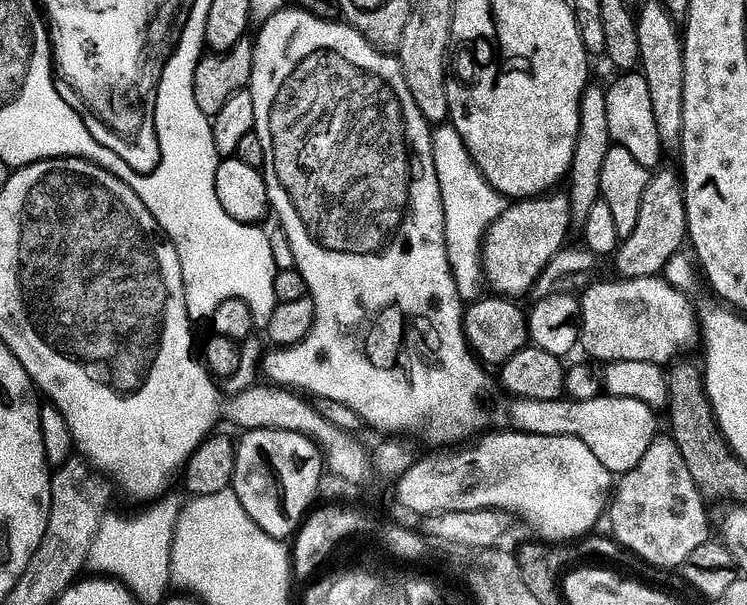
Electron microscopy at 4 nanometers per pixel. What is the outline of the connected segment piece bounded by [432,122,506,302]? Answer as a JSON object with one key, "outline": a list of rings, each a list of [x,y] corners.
{"outline":[[[445,122],[433,131],[432,149],[444,203],[444,233],[448,243],[448,261],[461,300],[472,302],[481,295],[480,287],[483,289],[486,284],[482,253],[488,229],[505,215],[506,200],[488,185],[488,179],[480,172],[480,167],[472,159],[468,147],[464,145],[464,139],[451,123]]]}

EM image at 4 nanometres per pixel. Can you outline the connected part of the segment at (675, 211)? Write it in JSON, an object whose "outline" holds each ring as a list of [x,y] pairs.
{"outline":[[[666,166],[661,167],[649,179],[646,194],[642,194],[642,206],[638,210],[638,226],[614,253],[616,268],[625,280],[637,280],[647,276],[660,276],[670,258],[681,255],[688,238],[686,202],[681,179]]]}

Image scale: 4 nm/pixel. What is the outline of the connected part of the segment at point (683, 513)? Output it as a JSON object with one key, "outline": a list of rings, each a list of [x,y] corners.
{"outline":[[[668,434],[657,435],[656,439],[652,441],[651,446],[646,450],[646,454],[642,454],[642,458],[636,466],[631,468],[629,472],[623,473],[619,477],[620,485],[616,488],[616,493],[612,496],[612,505],[608,508],[608,524],[612,527],[610,530],[610,536],[625,552],[636,557],[637,560],[643,560],[645,565],[653,568],[662,568],[665,570],[679,570],[684,567],[693,559],[692,556],[696,551],[703,549],[709,542],[704,538],[704,526],[710,522],[707,511],[701,511],[700,508],[705,504],[700,490],[697,488],[697,484],[694,478],[691,477],[690,469],[686,466],[686,461],[682,458],[682,450],[675,444],[673,437]]]}

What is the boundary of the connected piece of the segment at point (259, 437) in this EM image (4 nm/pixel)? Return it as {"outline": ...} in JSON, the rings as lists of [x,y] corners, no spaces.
{"outline":[[[254,428],[243,435],[235,445],[235,476],[231,491],[242,502],[246,514],[250,514],[250,518],[270,534],[270,538],[287,541],[297,535],[310,509],[317,503],[320,470],[322,472],[326,466],[323,455],[315,442],[300,432]]]}

